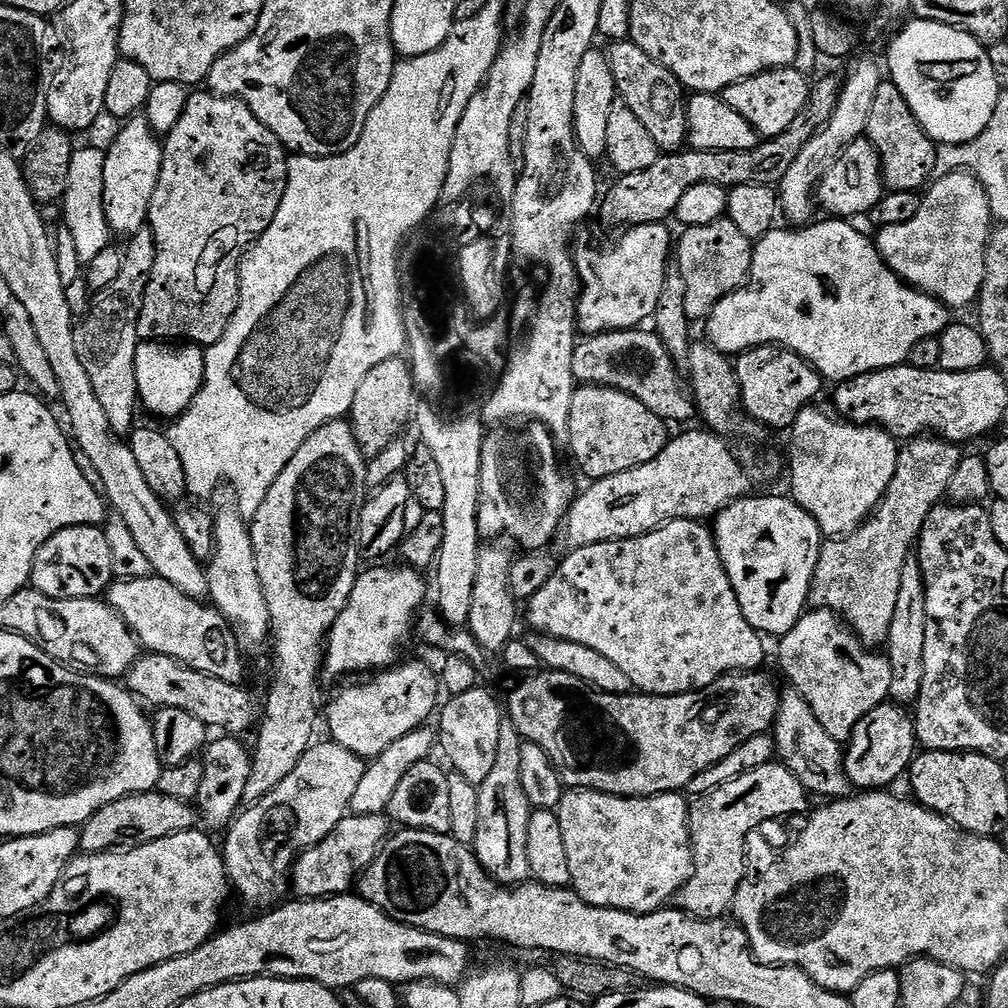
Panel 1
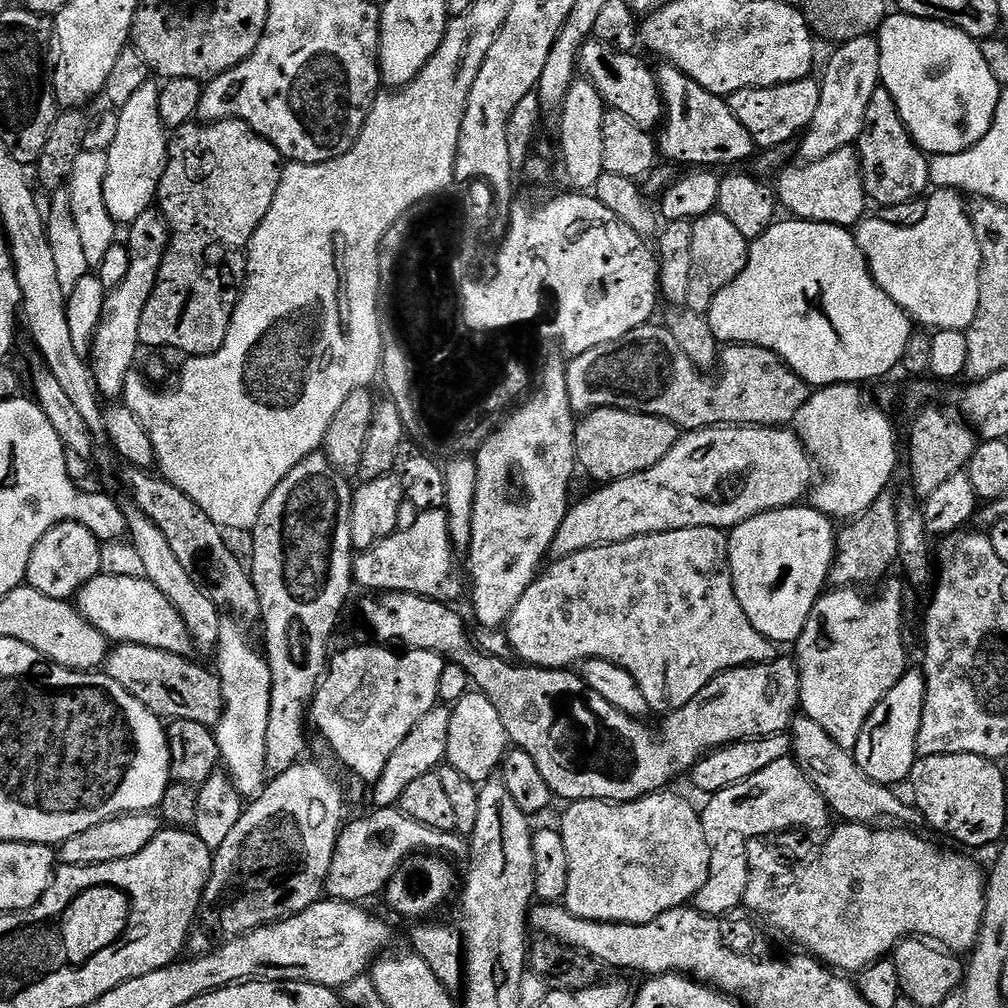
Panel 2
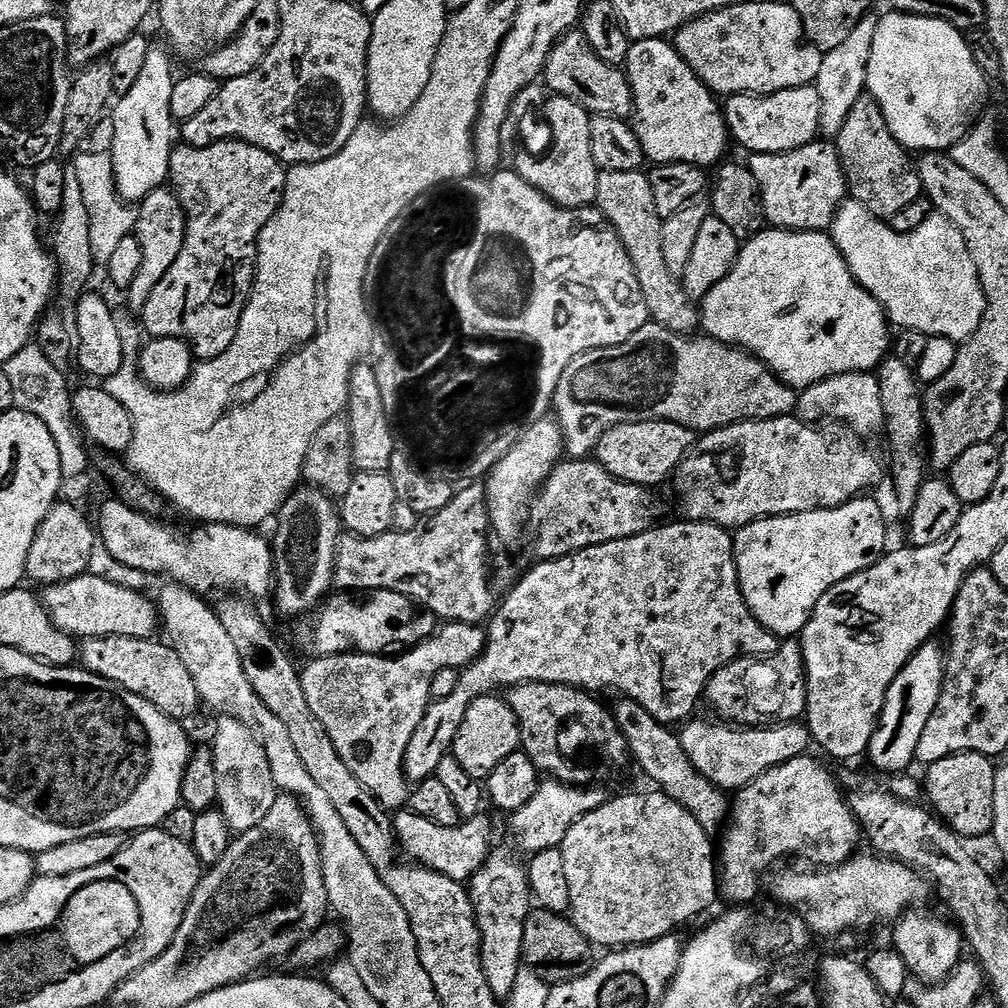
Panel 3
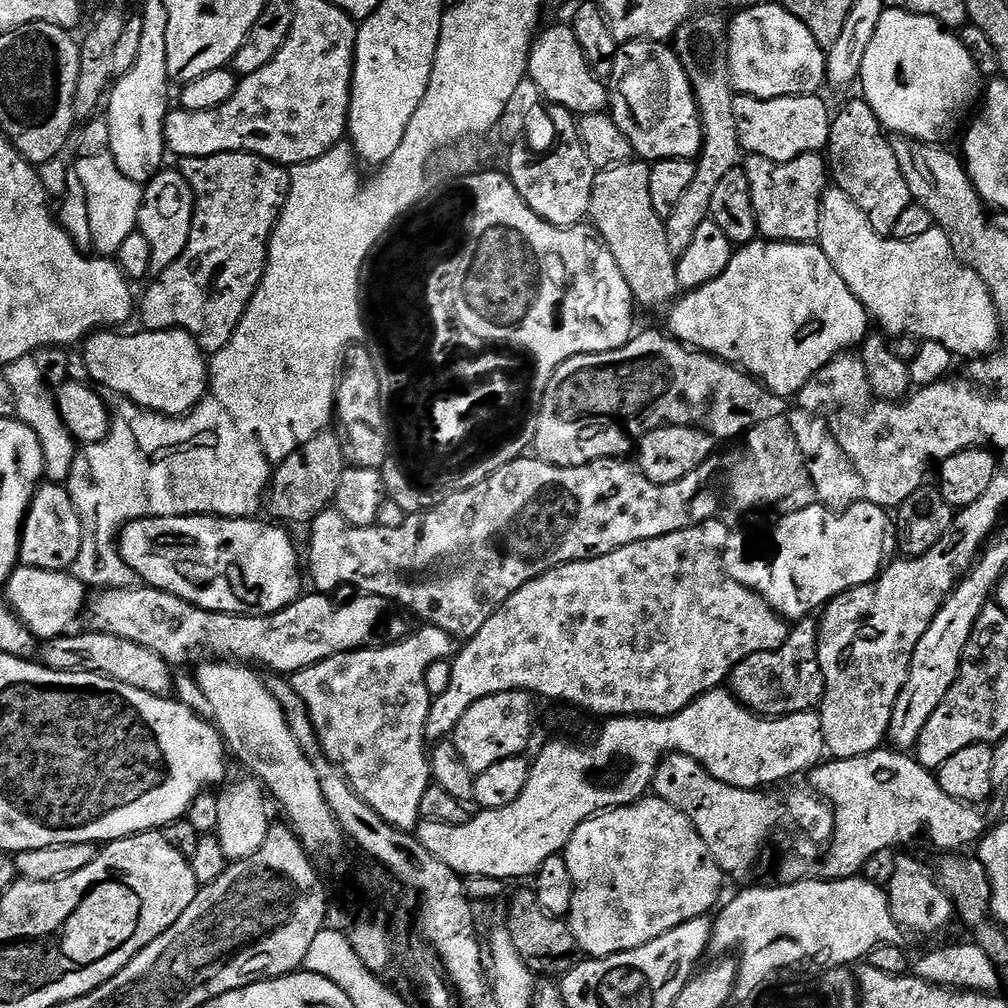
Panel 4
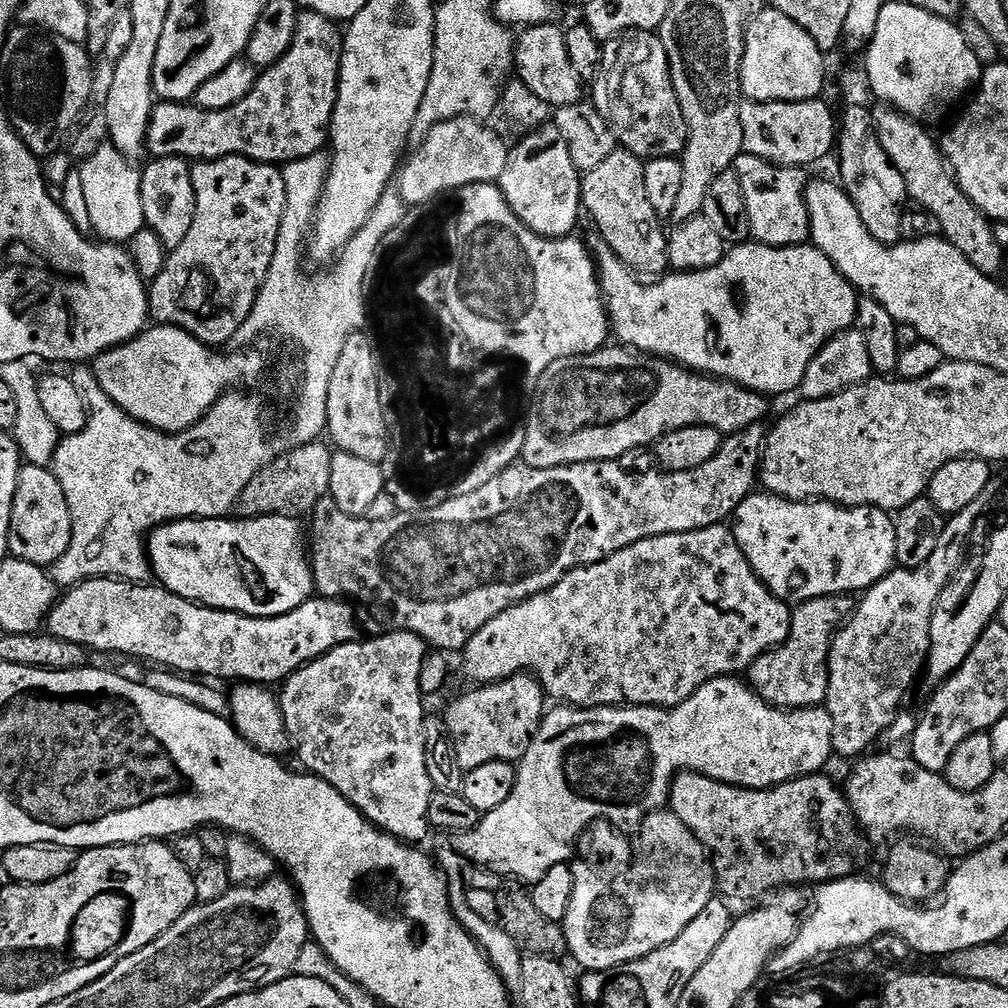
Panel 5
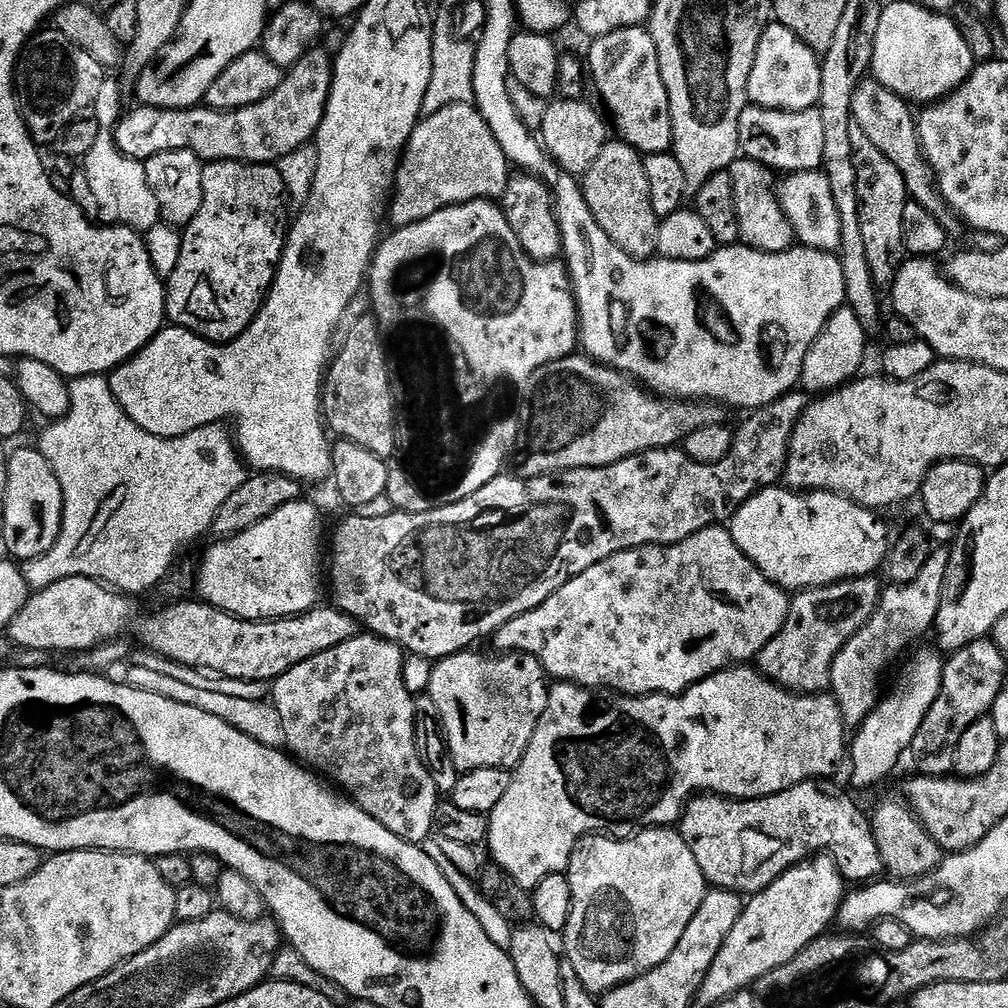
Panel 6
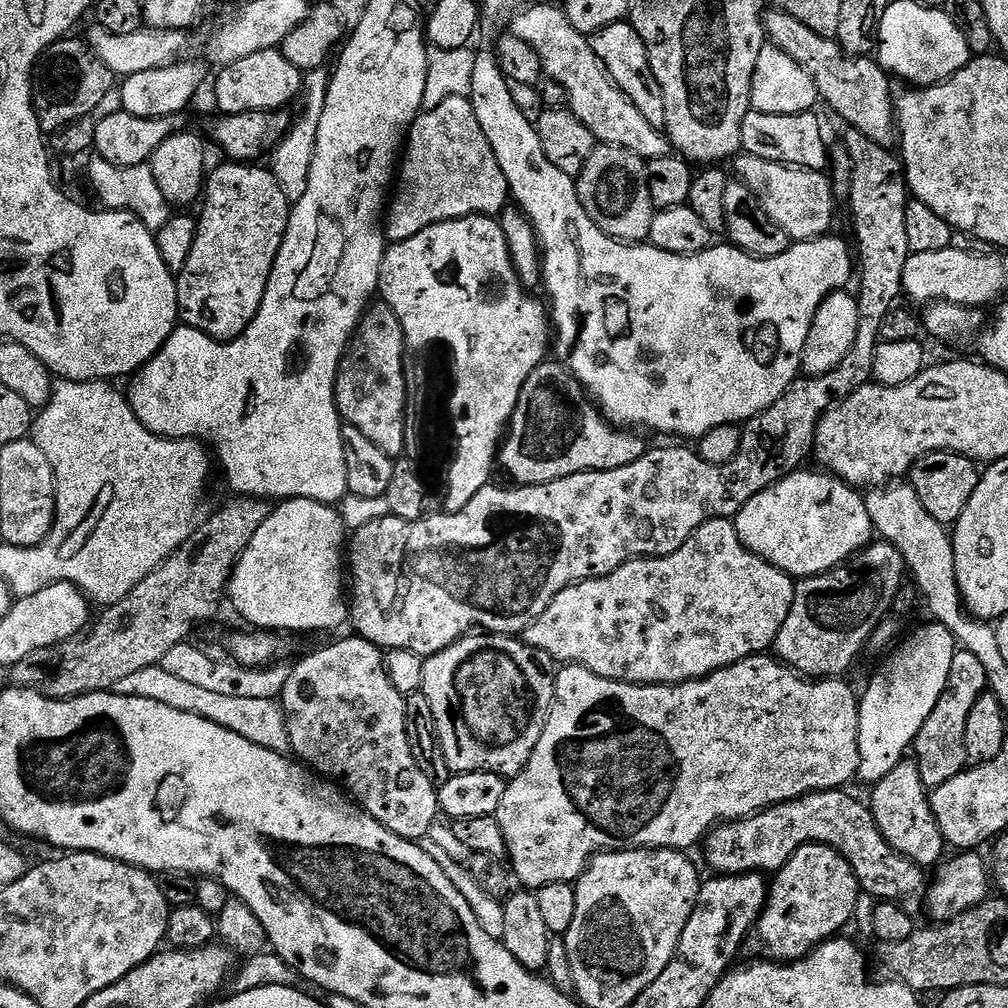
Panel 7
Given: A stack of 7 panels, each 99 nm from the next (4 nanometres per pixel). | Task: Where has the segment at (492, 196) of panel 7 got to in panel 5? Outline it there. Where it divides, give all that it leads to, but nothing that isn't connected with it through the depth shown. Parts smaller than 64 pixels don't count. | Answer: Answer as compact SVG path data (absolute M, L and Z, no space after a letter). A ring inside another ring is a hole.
M459 116L429 130L428 137L419 144L412 157L407 157L402 168L402 199L405 205L429 205L439 201L443 192L459 193L475 184L495 184L499 181L506 170L510 148L504 145L503 138L494 129L484 124L487 123L470 116Z

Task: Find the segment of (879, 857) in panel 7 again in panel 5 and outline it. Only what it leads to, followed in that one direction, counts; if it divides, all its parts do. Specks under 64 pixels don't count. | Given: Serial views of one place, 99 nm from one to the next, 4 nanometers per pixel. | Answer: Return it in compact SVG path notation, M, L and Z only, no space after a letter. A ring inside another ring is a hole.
M682 772L672 784L668 803L670 811L686 822L694 838L711 856L719 891L736 900L756 900L787 884L819 886L830 880L845 880L861 871L868 852L869 845L856 823L847 795L836 789L828 774L799 776L776 788L735 788L696 772Z

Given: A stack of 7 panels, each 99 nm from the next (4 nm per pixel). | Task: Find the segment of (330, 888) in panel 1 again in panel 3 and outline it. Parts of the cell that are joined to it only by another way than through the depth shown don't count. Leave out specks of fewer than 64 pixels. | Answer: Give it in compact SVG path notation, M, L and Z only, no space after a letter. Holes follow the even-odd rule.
M400 810L394 816L396 839L409 861L438 874L446 874L446 878L468 882L487 862L494 848L492 824L486 817L487 815L481 814L473 820L464 820L458 826L438 826L438 822L430 822L430 818L422 818L410 810Z

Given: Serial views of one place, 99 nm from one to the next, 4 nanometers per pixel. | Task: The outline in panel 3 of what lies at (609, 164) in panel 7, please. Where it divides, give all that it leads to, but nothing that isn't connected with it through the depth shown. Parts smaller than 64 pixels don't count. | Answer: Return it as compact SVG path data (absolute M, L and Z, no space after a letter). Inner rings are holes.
M643 171L601 172L595 207L612 223L626 246L626 254L630 254L638 286L642 286L642 298L646 298L651 323L679 336L692 336L701 327L702 312L697 301L691 300L686 294L678 277L666 270L666 258L662 258L664 221L654 206L654 190L650 190L647 175Z

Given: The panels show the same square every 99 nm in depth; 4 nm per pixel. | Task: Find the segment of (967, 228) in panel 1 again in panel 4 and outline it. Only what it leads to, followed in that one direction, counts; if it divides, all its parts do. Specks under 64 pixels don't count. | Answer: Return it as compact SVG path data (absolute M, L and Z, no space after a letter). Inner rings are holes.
M832 186L824 193L824 200L820 203L818 246L826 258L830 258L834 270L842 274L842 282L850 286L858 302L862 302L868 310L869 317L874 318L875 323L877 320L885 333L907 334L919 336L921 341L942 342L942 346L946 346L946 350L950 350L956 358L979 358L997 351L999 344L996 343L1000 340L1002 329L992 295L980 275L964 263L958 255L957 245L941 228L932 228L922 234L922 238L913 240L889 238L870 226L866 214L858 210L856 203L841 188Z

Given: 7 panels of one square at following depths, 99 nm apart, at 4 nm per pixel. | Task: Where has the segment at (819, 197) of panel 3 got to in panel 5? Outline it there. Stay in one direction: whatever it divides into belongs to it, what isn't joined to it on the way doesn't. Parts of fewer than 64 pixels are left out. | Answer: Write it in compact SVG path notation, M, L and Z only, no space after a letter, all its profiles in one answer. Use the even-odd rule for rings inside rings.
M742 154L737 158L734 170L738 174L738 182L742 182L742 194L746 198L746 214L750 218L752 240L771 248L795 248L797 244L808 244L812 231L804 192L810 183L810 176L804 168L782 168L779 164L771 164L757 156Z

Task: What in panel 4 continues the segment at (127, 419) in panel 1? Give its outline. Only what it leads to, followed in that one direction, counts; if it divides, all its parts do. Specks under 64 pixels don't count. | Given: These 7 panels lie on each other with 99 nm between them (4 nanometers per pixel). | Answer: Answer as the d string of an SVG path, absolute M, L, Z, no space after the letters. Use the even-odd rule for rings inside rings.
M161 170L153 180L143 185L144 197L138 210L137 229L150 242L150 273L162 275L186 250L190 242L192 219L196 213L196 199L186 178L178 170Z

